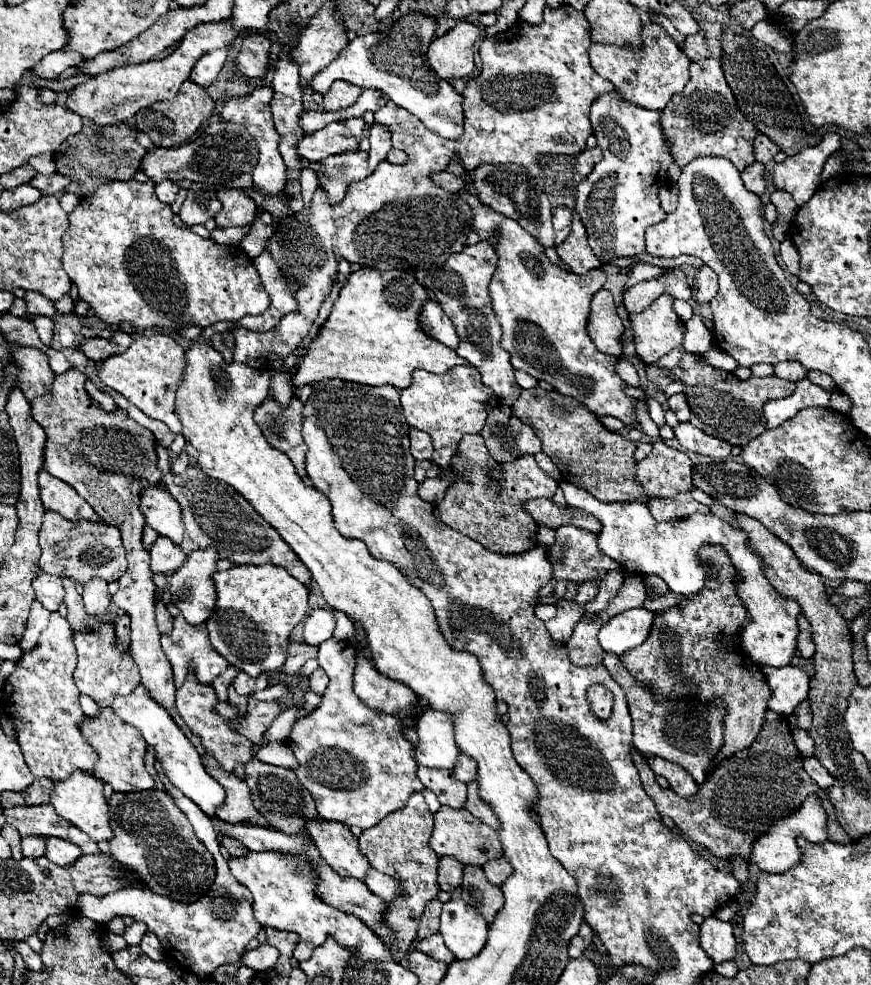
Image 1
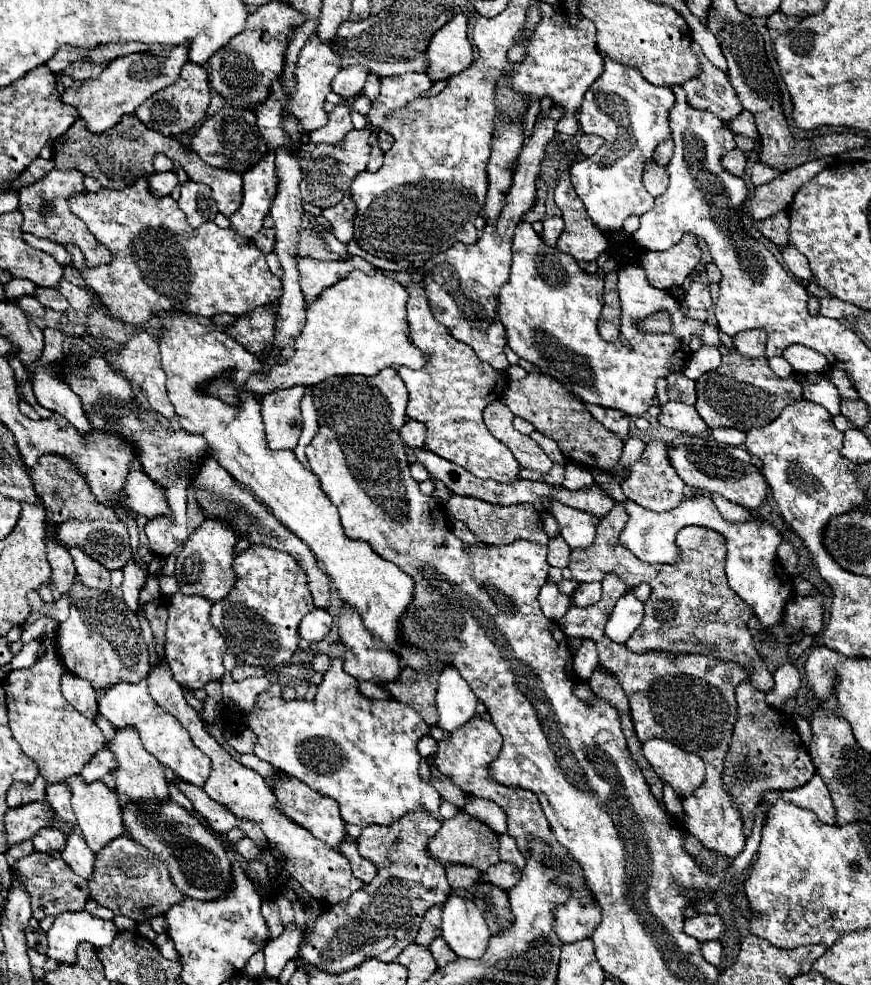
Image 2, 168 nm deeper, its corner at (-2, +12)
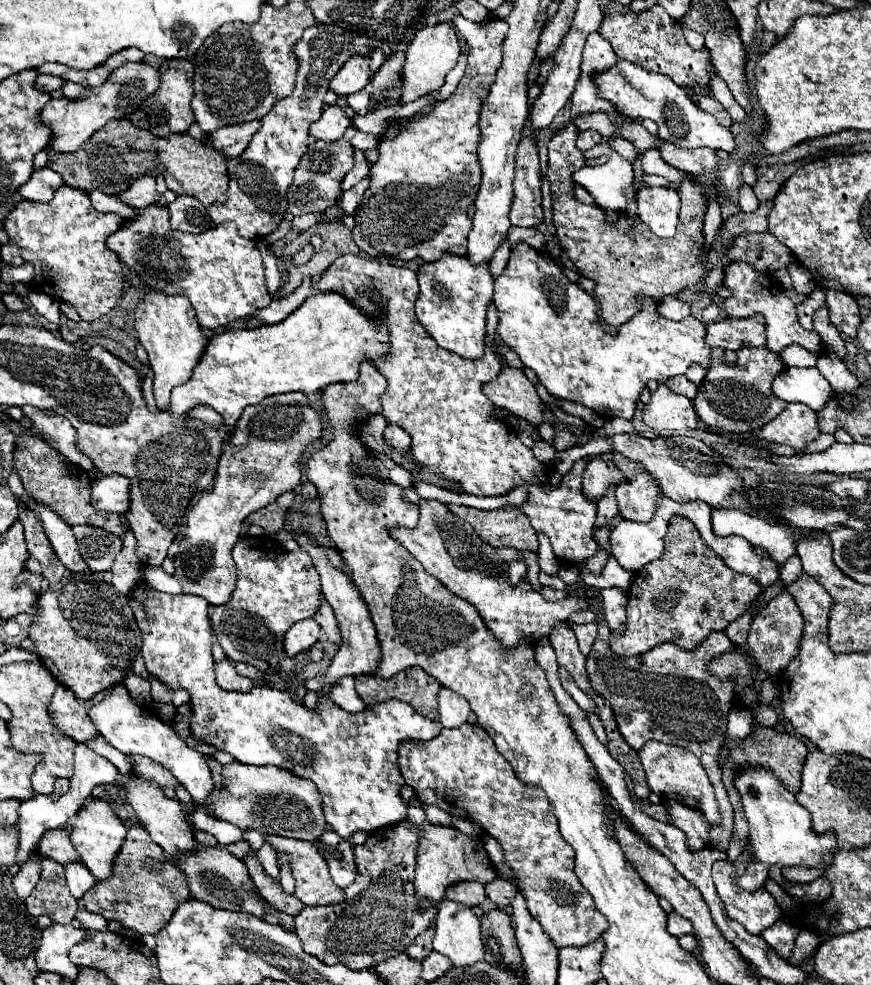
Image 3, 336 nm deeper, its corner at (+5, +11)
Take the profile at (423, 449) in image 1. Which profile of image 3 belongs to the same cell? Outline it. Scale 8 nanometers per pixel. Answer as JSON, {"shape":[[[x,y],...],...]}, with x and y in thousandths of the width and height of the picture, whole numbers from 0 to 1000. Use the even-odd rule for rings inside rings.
{"shape":[[[445,430],[443,432],[443,437],[441,437],[441,443],[443,443],[443,449],[450,453],[450,455],[455,455],[455,457],[468,457],[471,455],[471,441],[464,437],[464,435],[459,435],[459,432],[450,432],[450,430]]]}

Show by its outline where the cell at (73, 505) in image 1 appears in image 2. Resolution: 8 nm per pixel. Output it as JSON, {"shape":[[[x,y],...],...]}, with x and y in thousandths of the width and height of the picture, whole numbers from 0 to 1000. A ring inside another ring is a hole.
{"shape":[[[49,462],[36,476],[36,488],[40,494],[42,505],[52,511],[54,519],[59,521],[59,527],[63,531],[75,531],[79,527],[123,527],[123,529],[134,529],[134,523],[127,515],[114,513],[109,503],[104,501],[100,488],[95,482],[91,482],[91,476],[82,472],[77,464],[70,462]]]}

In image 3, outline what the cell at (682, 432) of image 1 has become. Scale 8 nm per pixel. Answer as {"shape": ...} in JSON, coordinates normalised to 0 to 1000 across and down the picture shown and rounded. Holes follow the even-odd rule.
{"shape":[[[762,390],[753,398],[749,398],[746,408],[739,412],[737,426],[753,439],[792,439],[801,435],[801,422],[794,408],[781,400],[769,398]]]}

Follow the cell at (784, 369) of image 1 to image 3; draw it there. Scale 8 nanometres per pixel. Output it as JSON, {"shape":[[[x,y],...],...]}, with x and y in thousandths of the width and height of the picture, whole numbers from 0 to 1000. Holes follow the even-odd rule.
{"shape":[[[909,349],[896,357],[896,365],[902,372],[937,372],[937,361],[930,359],[925,353]]]}

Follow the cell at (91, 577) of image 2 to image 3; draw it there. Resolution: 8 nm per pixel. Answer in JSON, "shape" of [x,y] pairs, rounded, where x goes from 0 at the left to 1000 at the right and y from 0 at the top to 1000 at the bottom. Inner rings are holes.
{"shape":[[[41,510],[39,514],[41,522],[46,524],[48,528],[48,534],[51,534],[51,540],[64,560],[64,564],[69,566],[69,571],[85,583],[101,583],[101,573],[94,569],[92,560],[90,560],[90,554],[87,554],[87,546],[80,538],[80,534],[69,528],[64,522],[60,522],[60,518],[55,518],[55,514]]]}

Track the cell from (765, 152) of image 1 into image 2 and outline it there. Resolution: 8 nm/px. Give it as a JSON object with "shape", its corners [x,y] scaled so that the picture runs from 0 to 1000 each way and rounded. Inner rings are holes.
{"shape":[[[851,113],[846,119],[842,119],[842,121],[837,123],[837,129],[839,129],[839,133],[846,135],[846,137],[853,137],[853,139],[860,139],[860,141],[865,141],[865,143],[871,143],[871,135],[869,135],[865,123],[867,123],[867,121],[862,119],[862,115]]]}

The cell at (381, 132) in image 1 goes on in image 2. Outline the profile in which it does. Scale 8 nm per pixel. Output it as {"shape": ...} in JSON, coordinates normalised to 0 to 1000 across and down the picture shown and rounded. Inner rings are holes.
{"shape":[[[433,135],[426,137],[424,147],[426,147],[426,159],[424,159],[424,165],[421,165],[421,174],[433,174],[440,168],[440,153],[433,147]]]}

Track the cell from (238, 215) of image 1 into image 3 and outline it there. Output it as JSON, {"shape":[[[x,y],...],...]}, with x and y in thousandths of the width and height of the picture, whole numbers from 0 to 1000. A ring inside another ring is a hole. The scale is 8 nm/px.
{"shape":[[[135,120],[115,130],[90,154],[64,156],[55,152],[55,171],[67,175],[78,189],[92,193],[117,193],[119,197],[140,197],[161,177],[172,177],[184,171],[191,181],[193,191],[200,197],[216,197],[227,201],[237,211],[243,207],[259,205],[262,199],[262,175],[259,160],[253,158],[246,150],[237,148],[232,142],[225,142],[216,136],[197,136],[181,140],[170,132],[152,128],[147,120]]]}

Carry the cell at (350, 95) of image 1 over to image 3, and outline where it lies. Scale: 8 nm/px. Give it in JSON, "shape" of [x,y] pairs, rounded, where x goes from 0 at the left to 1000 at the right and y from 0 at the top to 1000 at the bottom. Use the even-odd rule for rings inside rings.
{"shape":[[[418,57],[402,59],[390,69],[390,73],[379,81],[377,89],[388,97],[413,93],[423,85],[423,65],[425,65],[425,59],[418,59]]]}

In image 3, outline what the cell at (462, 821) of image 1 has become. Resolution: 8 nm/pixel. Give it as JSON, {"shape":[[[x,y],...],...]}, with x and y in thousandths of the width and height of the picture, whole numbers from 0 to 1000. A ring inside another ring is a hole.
{"shape":[[[474,811],[470,815],[468,832],[485,843],[482,857],[480,857],[480,869],[478,869],[478,891],[475,891],[475,902],[482,912],[482,922],[494,916],[503,918],[510,912],[510,904],[524,895],[530,893],[544,893],[544,895],[565,895],[569,891],[569,881],[565,879],[558,863],[556,863],[556,853],[553,851],[542,851],[519,839],[496,839],[489,835],[485,816],[480,811]]]}

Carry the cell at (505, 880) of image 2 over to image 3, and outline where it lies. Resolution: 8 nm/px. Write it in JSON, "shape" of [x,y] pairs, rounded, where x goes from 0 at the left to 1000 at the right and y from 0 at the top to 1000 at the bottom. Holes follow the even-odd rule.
{"shape":[[[567,891],[565,895],[560,895],[558,899],[558,910],[572,920],[572,922],[579,922],[588,916],[592,908],[592,899],[588,893],[581,893],[581,891]]]}

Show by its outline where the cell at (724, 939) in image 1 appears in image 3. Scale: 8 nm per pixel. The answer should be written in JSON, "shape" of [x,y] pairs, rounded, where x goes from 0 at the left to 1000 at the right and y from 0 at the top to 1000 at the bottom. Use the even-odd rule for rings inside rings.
{"shape":[[[772,926],[767,930],[767,946],[774,950],[785,950],[785,948],[794,948],[794,936],[790,936],[788,932],[783,932],[781,928]]]}

